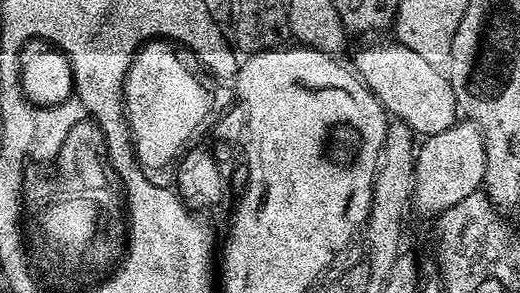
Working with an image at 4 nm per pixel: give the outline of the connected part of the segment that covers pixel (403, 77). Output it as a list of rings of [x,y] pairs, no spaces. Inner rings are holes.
[[[391,43],[366,45],[356,56],[356,75],[380,100],[389,117],[407,124],[417,137],[427,138],[442,134],[442,130],[450,130],[450,126],[457,123],[458,109],[447,75],[406,45]]]

